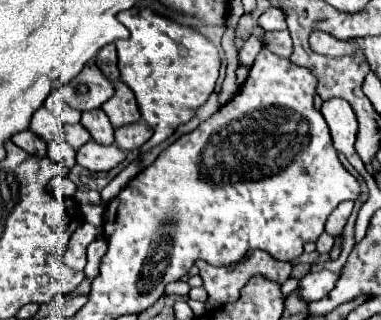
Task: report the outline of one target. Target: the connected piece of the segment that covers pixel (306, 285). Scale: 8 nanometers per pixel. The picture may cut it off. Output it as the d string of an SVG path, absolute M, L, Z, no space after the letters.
M319 270L319 272L309 272L307 276L301 278L301 286L297 288L303 296L303 300L317 300L317 298L325 298L329 294L329 290L333 290L333 284L337 284L339 280L339 272L331 272L331 270Z

